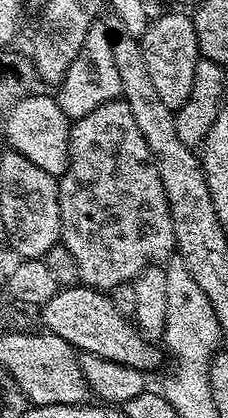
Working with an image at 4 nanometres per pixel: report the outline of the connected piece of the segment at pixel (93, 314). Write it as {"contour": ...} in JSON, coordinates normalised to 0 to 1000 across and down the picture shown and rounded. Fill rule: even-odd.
{"contour":[[[333,682],[254,696],[180,737],[189,773],[219,799],[303,816],[333,842],[364,849],[421,849],[461,864],[513,864],[583,883],[658,892],[697,866],[724,859],[719,842],[649,811],[561,756],[535,754],[482,703],[412,696],[399,687]],[[693,830],[697,840],[689,833]]]}

